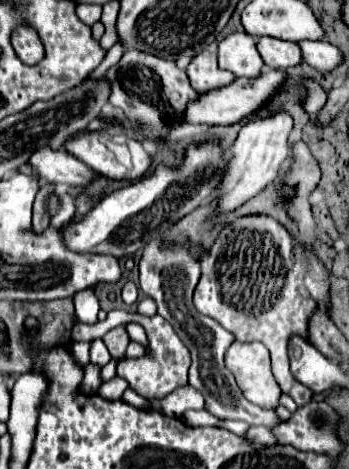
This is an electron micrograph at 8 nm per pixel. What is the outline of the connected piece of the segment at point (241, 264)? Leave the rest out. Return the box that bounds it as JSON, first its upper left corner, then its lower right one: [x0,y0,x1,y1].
[194,216,328,406]

